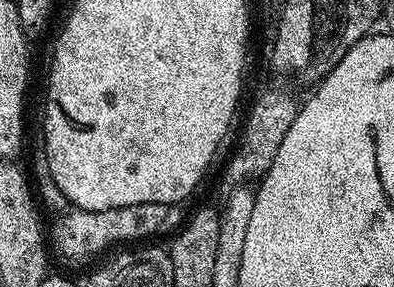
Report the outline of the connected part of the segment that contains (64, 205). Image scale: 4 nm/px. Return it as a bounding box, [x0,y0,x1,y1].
[35,171,167,265]

